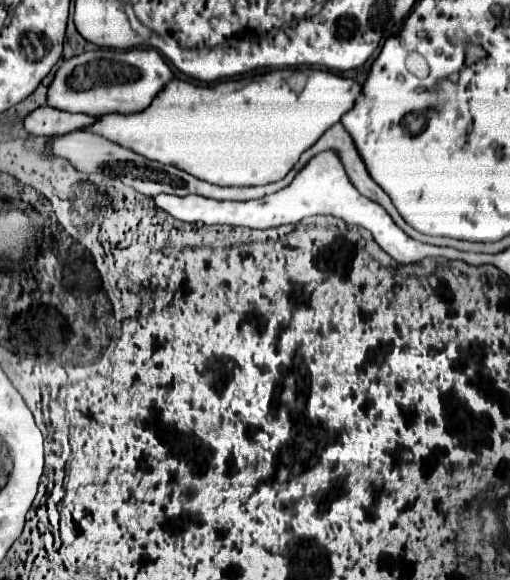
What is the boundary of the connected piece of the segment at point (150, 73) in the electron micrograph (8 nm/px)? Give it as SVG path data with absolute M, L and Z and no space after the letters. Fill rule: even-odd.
M94 50L62 62L54 82L48 86L48 104L68 112L84 114L134 114L150 106L158 92L174 78L172 70L156 50Z

